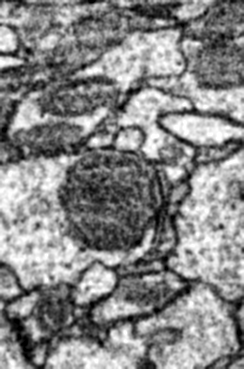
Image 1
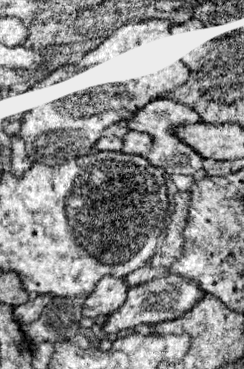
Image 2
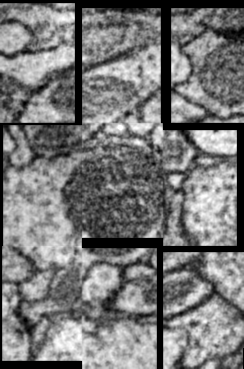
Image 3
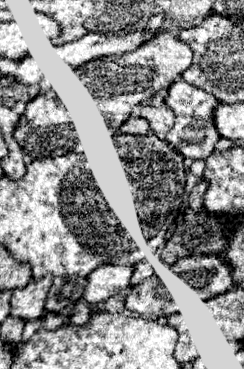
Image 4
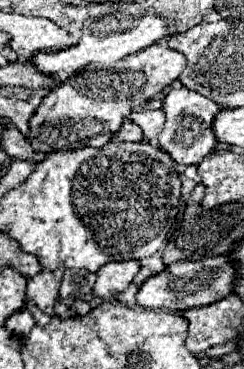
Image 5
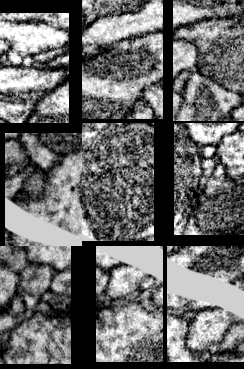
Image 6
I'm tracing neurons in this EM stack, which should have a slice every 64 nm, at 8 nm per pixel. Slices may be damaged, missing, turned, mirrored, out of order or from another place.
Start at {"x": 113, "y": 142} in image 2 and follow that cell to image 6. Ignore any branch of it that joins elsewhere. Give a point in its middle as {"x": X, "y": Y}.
{"x": 141, "y": 112}

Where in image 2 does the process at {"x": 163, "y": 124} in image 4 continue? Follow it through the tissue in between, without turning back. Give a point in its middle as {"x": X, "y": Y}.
{"x": 135, "y": 144}

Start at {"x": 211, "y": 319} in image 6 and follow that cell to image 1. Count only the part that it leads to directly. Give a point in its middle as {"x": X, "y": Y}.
{"x": 206, "y": 330}

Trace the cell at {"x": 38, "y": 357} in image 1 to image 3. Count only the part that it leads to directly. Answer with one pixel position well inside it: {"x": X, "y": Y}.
{"x": 37, "y": 334}

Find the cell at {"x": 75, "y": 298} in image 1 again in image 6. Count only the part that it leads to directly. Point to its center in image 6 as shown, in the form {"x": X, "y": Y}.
{"x": 124, "y": 281}

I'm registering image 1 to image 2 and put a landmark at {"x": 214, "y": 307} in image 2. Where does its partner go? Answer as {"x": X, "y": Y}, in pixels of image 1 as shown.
{"x": 211, "y": 298}

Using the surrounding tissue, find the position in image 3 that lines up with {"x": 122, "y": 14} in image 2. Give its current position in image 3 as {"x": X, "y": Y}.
{"x": 124, "y": 34}

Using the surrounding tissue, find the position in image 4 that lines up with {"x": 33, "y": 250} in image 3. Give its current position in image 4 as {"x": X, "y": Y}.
{"x": 28, "y": 261}

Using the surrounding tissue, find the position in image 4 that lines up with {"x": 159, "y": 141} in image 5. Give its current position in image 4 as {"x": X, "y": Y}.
{"x": 172, "y": 133}

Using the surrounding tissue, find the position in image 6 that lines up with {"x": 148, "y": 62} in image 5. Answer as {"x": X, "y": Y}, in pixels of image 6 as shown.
{"x": 154, "y": 44}

